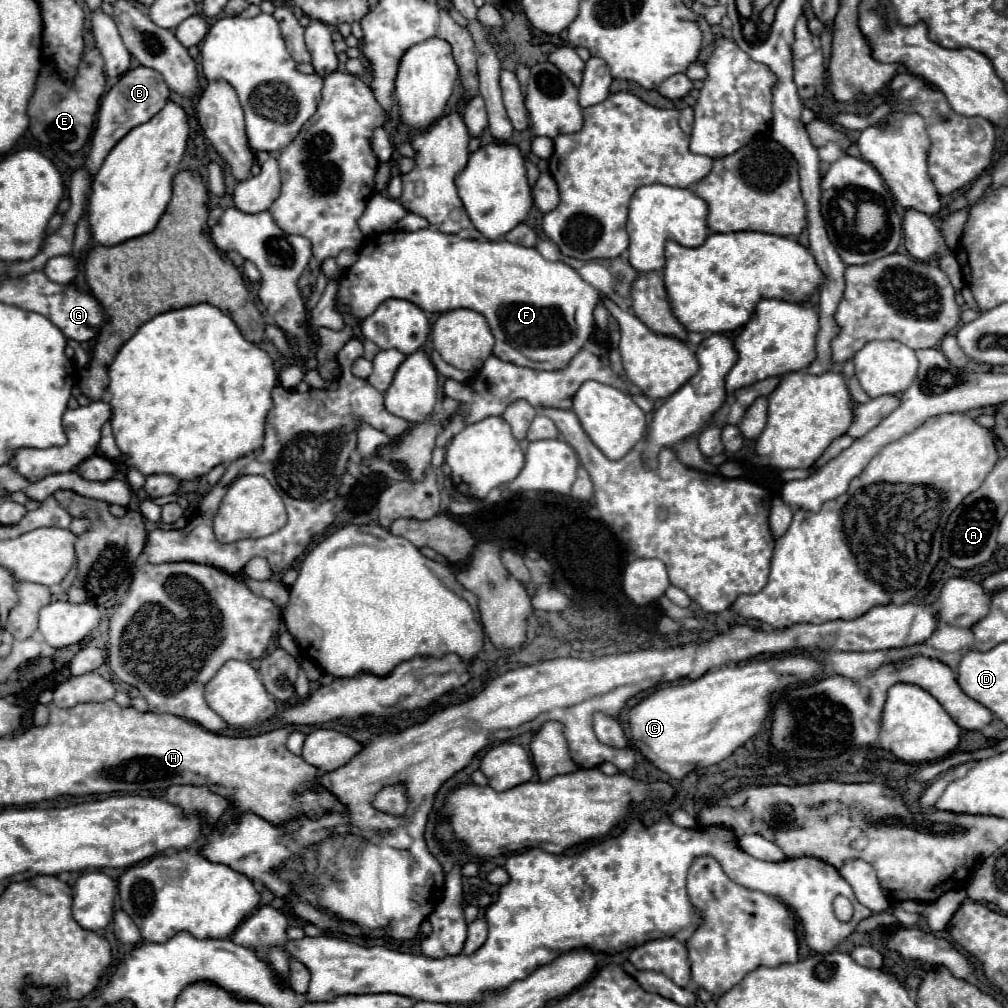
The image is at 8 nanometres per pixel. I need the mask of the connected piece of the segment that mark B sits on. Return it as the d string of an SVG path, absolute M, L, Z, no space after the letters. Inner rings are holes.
M137 66L133 70L129 70L127 74L121 76L121 80L105 94L105 98L101 100L99 106L99 114L97 114L97 134L93 134L93 144L91 144L91 154L85 162L85 166L89 168L91 176L97 174L97 170L101 168L101 162L105 160L105 156L109 154L109 150L135 126L149 122L169 100L169 86L165 84L165 80L161 78L159 72L147 68L147 66Z

